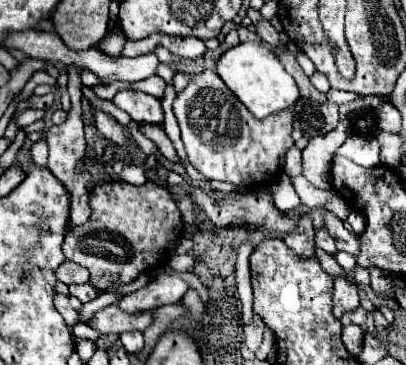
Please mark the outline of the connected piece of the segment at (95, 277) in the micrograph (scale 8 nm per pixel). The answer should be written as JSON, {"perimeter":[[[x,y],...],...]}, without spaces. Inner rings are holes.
{"perimeter":[[[147,180],[141,186],[111,182],[95,186],[91,192],[93,216],[81,228],[67,228],[63,252],[67,260],[85,266],[91,272],[91,284],[107,290],[111,284],[127,284],[151,264],[167,256],[167,244],[183,234],[181,212],[165,188]]]}

